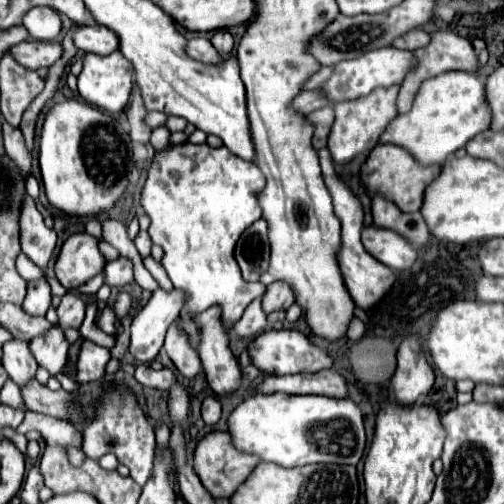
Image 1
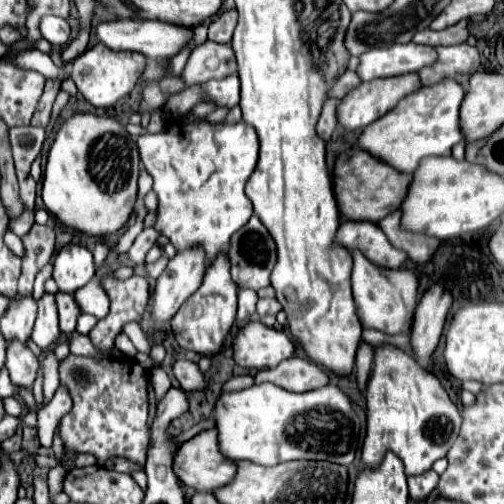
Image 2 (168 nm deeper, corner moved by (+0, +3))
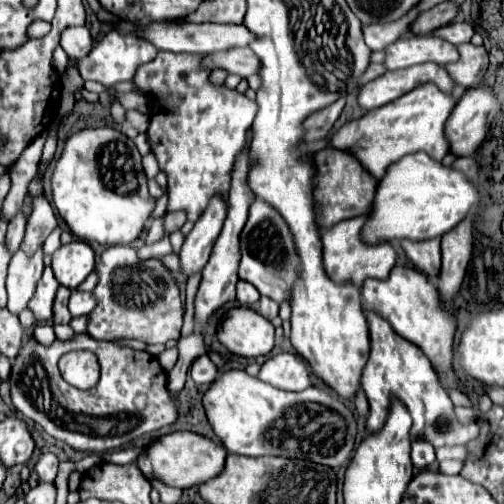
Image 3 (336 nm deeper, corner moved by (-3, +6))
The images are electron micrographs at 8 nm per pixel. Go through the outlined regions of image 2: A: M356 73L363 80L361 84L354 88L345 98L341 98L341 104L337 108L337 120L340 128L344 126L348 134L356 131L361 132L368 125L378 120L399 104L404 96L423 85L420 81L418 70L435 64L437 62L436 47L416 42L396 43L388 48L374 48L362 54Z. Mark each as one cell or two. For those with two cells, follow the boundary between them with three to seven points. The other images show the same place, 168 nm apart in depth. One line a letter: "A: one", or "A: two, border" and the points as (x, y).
A: two, border (416, 72), (407, 71), (398, 75), (375, 77), (363, 82)

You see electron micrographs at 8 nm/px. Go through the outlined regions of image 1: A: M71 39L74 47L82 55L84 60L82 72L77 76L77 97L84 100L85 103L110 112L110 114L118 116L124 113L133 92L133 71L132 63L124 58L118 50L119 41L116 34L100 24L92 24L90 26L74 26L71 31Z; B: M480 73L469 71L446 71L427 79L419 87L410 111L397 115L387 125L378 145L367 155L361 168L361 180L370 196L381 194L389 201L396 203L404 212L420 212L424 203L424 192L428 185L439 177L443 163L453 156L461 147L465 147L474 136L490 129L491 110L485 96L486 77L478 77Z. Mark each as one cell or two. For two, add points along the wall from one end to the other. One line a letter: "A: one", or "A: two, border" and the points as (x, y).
A: two, border (117, 50), (110, 54), (103, 55), (87, 52), (82, 55)
B: two, border (379, 142), (391, 142), (401, 145), (418, 161), (424, 164), (435, 163), (440, 165)

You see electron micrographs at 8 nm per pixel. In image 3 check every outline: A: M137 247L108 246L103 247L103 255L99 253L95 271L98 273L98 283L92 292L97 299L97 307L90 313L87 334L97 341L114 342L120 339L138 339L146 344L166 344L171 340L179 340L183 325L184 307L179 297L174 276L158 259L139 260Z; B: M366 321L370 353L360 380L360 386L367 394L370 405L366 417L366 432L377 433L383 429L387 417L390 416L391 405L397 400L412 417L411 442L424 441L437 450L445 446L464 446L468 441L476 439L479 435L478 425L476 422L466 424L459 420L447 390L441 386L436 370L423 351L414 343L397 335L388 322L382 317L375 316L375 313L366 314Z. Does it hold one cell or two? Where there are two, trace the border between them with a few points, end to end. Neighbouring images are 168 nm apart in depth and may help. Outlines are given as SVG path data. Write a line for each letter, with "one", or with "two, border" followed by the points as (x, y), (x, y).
A: one
B: one

